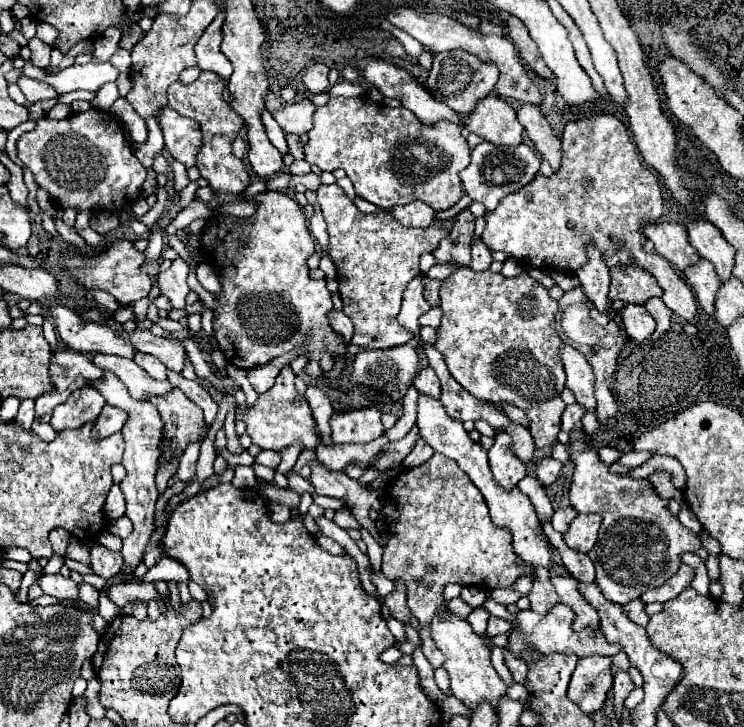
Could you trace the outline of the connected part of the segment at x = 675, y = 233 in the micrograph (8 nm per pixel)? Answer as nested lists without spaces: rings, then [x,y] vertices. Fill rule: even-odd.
[[[659,221],[659,223],[645,225],[643,233],[649,241],[653,241],[655,251],[667,261],[671,261],[671,265],[677,267],[679,271],[685,271],[687,265],[699,261],[699,253],[687,241],[685,225]]]

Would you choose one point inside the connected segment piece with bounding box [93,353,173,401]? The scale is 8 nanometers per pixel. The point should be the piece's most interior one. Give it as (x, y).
(141, 386)

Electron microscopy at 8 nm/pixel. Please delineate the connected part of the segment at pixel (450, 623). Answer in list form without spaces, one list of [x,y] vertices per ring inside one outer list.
[[[447,611],[445,617],[441,617],[441,615],[433,617],[431,639],[445,655],[443,669],[449,673],[453,695],[461,703],[465,703],[469,709],[477,709],[477,705],[483,699],[489,699],[497,707],[501,695],[505,695],[507,685],[503,683],[503,679],[497,675],[497,671],[491,665],[491,649],[487,647],[485,639],[481,635],[477,635],[465,619],[453,615],[451,611]]]

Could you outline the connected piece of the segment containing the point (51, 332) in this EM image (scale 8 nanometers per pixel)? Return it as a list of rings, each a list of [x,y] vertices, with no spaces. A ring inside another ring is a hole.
[[[49,316],[44,317],[44,322],[42,325],[42,330],[45,339],[48,341],[50,347],[51,347],[51,355],[54,355],[54,349],[58,343],[58,337],[57,333],[55,331],[53,322]]]

